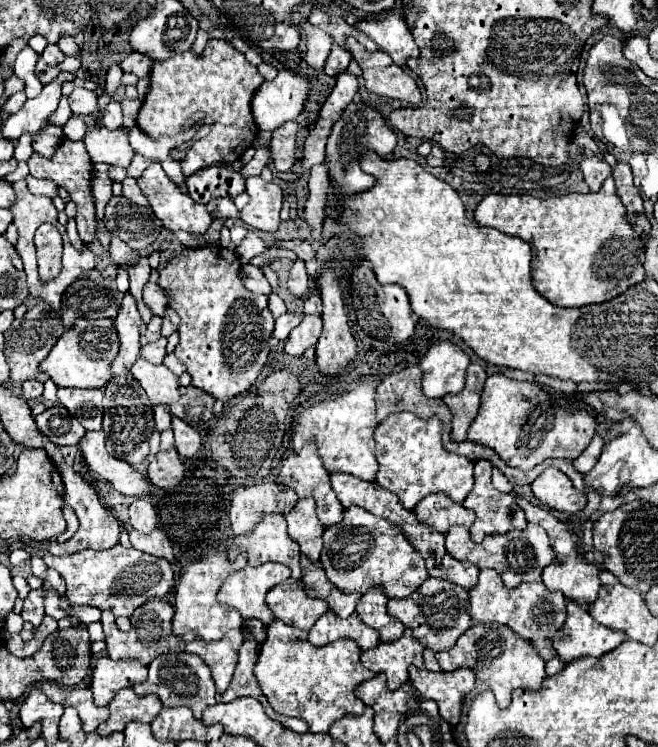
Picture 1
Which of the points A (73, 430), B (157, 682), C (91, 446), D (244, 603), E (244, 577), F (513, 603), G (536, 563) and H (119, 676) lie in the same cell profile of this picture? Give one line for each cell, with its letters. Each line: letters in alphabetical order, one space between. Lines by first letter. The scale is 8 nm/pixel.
A
B
C
D E
F
G
H

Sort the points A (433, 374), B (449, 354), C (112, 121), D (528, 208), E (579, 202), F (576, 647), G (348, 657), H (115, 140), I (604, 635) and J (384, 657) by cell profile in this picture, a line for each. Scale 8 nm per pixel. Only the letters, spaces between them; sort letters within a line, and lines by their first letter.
A B
C
D E
F I
G
H
J

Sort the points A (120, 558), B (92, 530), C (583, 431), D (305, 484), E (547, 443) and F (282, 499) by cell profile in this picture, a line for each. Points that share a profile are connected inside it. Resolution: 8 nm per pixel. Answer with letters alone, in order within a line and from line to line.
A
B
C E
D
F

